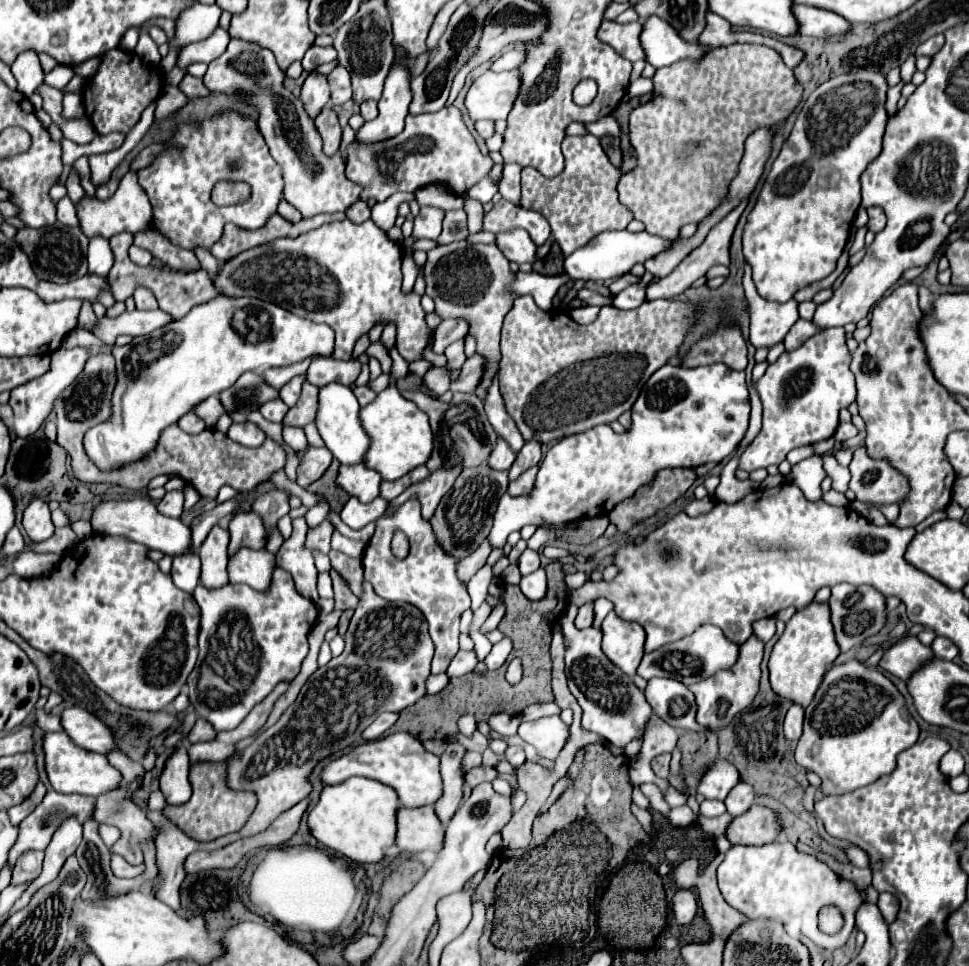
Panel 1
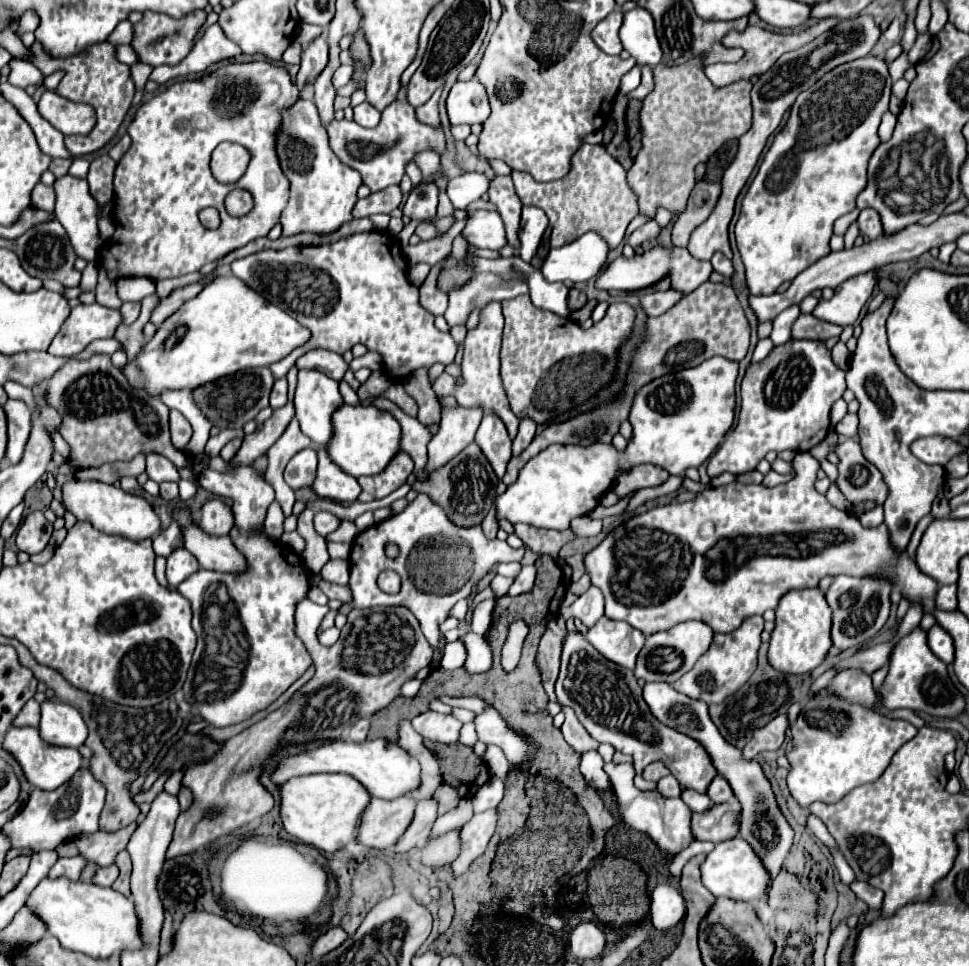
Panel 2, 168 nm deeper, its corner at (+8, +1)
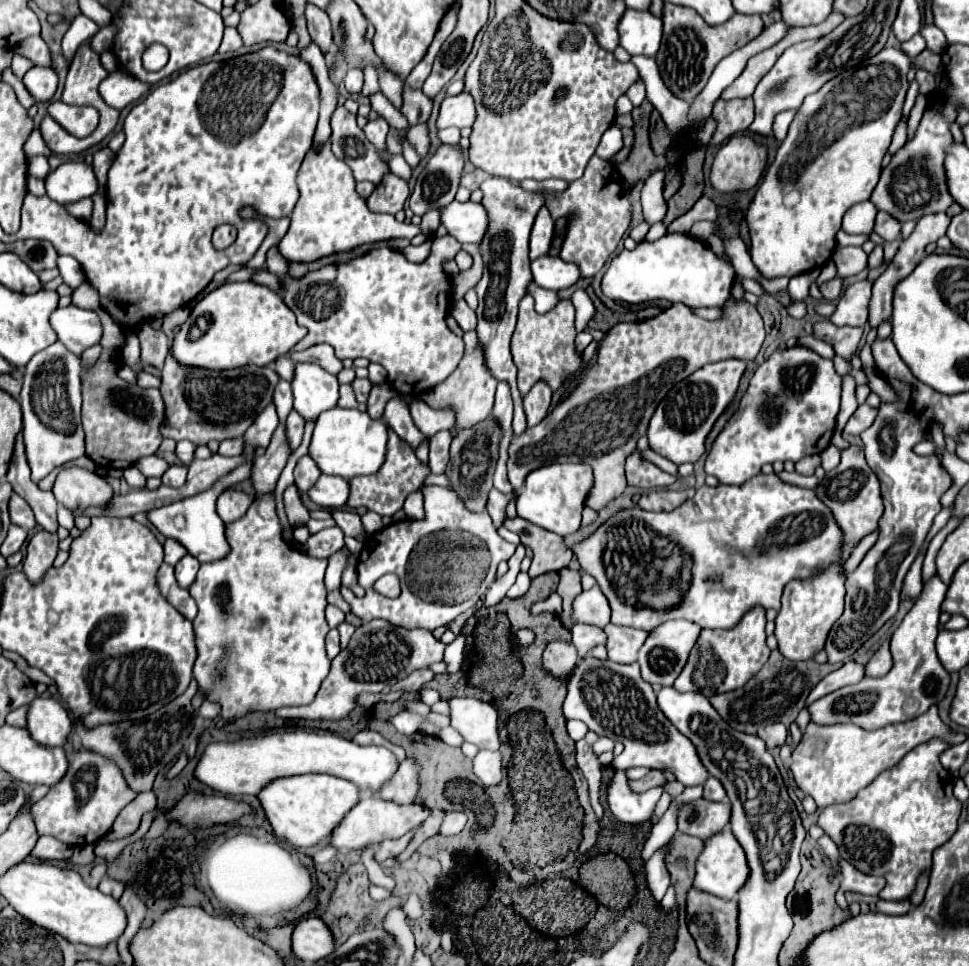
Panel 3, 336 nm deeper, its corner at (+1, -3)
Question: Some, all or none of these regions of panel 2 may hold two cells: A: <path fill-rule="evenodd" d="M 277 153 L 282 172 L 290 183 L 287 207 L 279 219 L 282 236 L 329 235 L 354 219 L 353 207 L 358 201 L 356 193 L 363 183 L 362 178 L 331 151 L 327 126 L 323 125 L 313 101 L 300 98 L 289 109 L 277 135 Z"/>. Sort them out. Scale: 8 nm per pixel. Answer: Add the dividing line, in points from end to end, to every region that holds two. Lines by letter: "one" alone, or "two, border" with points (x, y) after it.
A: one

